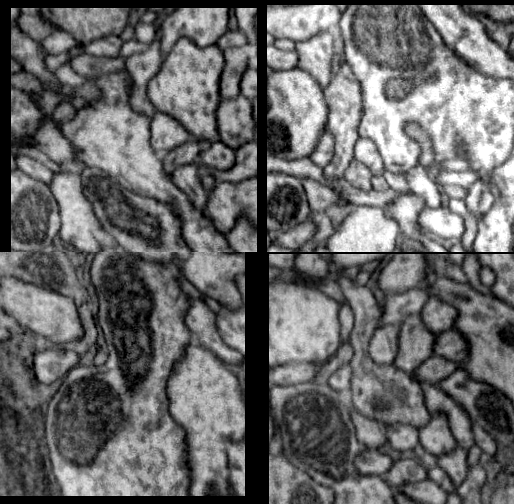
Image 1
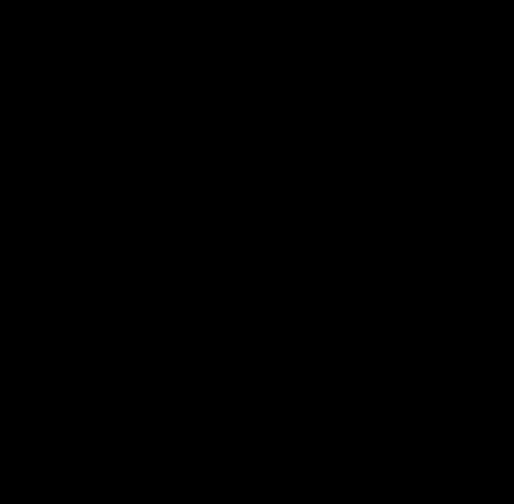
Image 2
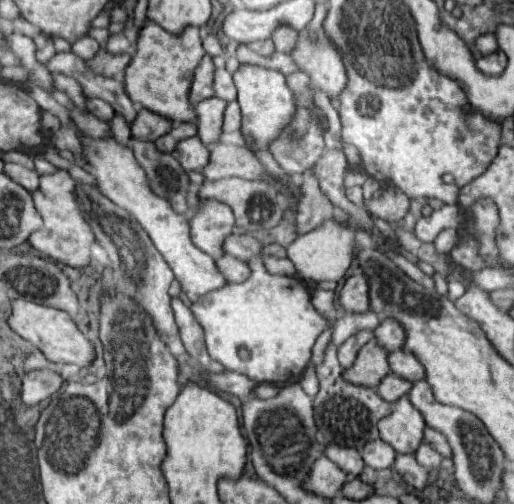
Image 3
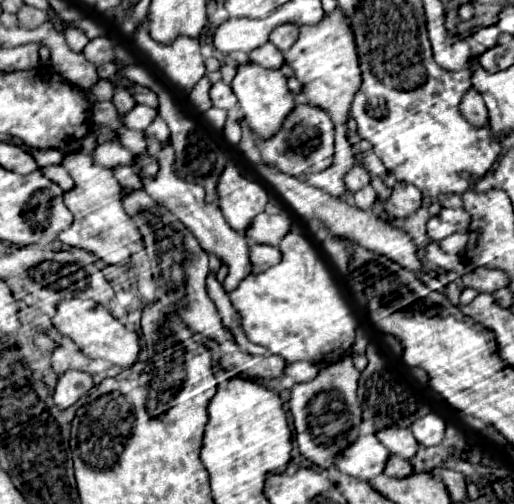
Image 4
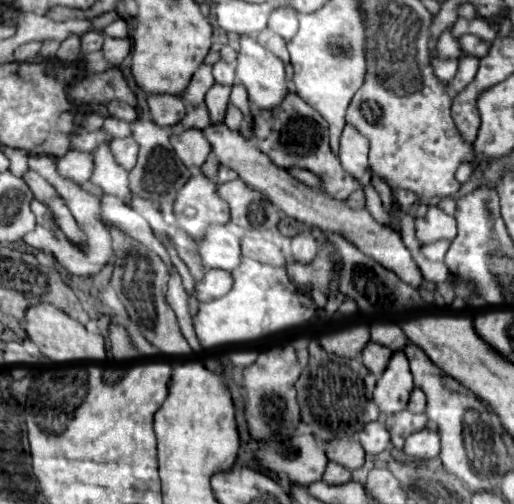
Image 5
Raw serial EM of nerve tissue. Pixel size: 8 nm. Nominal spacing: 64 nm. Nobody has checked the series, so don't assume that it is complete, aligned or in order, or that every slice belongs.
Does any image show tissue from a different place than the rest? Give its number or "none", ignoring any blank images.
none

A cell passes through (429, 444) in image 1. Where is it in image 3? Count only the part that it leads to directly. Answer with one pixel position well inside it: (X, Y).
(404, 430)

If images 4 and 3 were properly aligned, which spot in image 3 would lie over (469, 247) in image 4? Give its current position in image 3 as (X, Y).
(458, 248)

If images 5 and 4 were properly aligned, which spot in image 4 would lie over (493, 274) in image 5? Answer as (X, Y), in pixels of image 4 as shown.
(505, 265)

